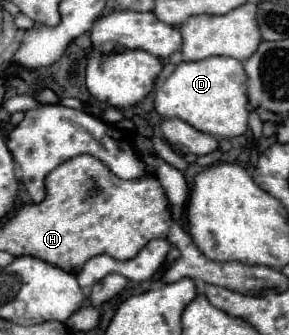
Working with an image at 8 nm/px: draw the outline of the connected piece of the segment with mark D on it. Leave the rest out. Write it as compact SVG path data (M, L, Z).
M208 57L204 61L182 61L156 91L154 107L162 117L178 117L212 137L240 137L248 127L246 73L240 61L230 57Z

